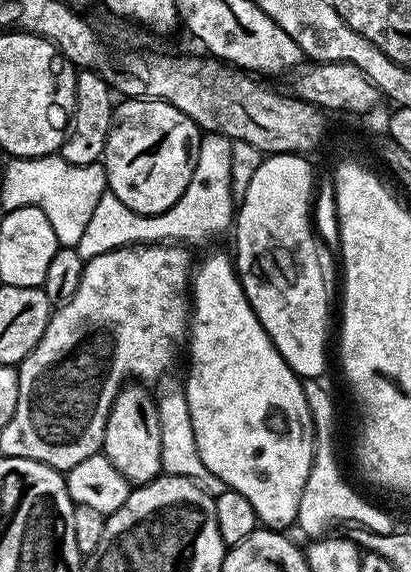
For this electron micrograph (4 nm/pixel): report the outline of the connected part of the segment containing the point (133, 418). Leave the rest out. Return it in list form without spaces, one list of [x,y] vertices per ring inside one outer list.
[[[131,382],[123,387],[117,394],[117,398],[113,402],[113,406],[109,410],[109,418],[107,419],[107,425],[103,431],[103,447],[101,449],[102,455],[109,458],[109,462],[113,462],[113,466],[117,466],[117,470],[121,470],[121,474],[126,478],[126,480],[131,481],[132,485],[138,486],[140,484],[148,484],[151,480],[155,479],[156,476],[163,472],[163,467],[161,466],[161,422],[159,421],[159,406],[154,395],[151,396],[146,392],[144,385],[139,382]]]

